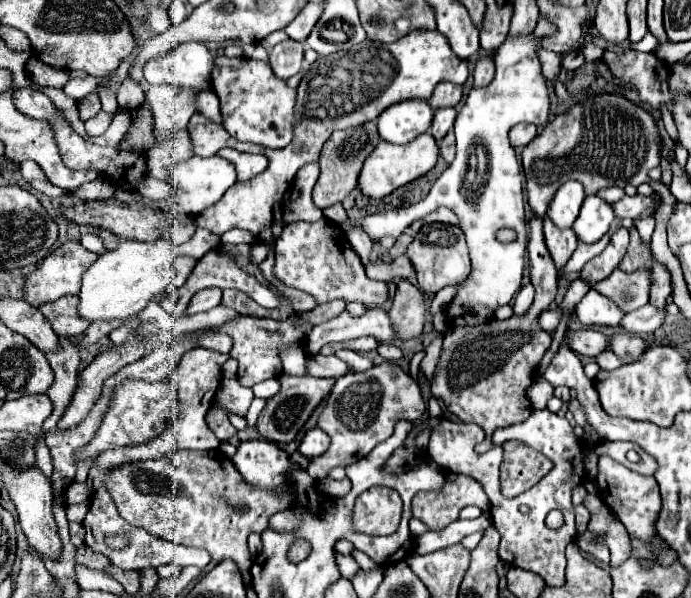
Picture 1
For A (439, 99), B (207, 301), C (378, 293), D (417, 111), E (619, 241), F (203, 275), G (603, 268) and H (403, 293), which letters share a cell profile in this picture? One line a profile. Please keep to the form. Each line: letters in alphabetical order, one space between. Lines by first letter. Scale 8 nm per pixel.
A
B
C
D
E G
F
H

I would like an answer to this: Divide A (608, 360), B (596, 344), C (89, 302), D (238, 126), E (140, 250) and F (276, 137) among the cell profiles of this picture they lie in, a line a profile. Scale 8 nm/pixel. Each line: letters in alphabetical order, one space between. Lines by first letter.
A
B
C E
D F

